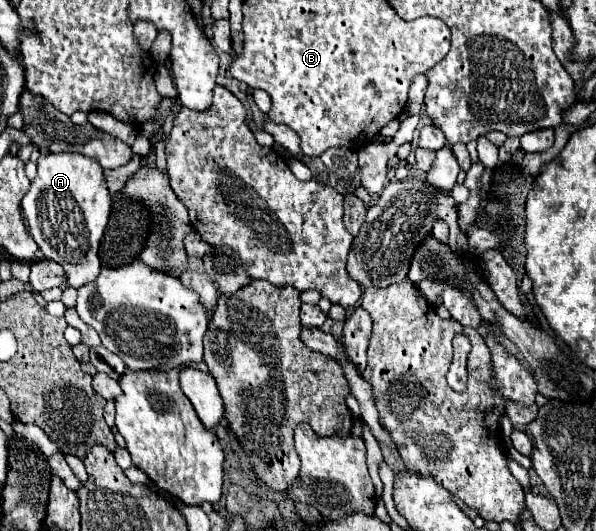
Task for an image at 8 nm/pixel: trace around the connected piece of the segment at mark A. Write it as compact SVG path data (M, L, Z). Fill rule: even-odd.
M45 154L37 160L37 176L23 198L23 216L45 258L65 268L67 282L79 288L99 276L99 240L105 232L111 194L97 160L83 154Z

